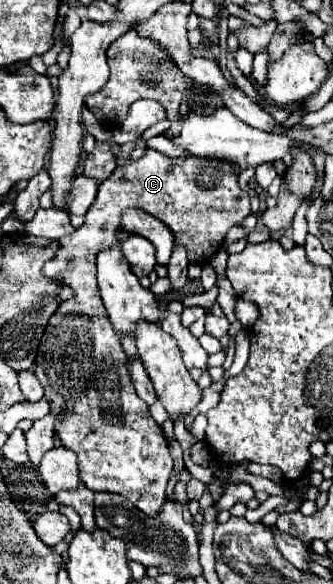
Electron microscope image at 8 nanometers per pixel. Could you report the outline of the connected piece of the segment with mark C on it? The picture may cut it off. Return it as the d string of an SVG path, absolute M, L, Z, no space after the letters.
M148 149L142 159L132 161L124 167L116 167L116 171L104 183L100 183L96 201L86 213L86 223L76 233L60 239L60 249L56 257L50 259L42 269L44 275L56 277L58 281L70 285L76 291L76 297L72 301L64 301L58 307L56 313L62 317L52 317L48 321L36 357L36 375L44 385L44 395L50 401L50 409L52 413L64 413L62 419L56 423L56 433L62 445L78 455L80 479L86 487L90 487L92 491L120 493L146 515L156 517L158 509L166 501L166 483L172 475L174 461L170 457L168 441L164 439L162 427L150 417L148 405L136 395L130 373L126 369L128 357L122 351L110 319L106 317L106 309L102 305L96 285L94 257L100 249L115 243L116 225L120 225L122 213L126 209L142 209L158 217L172 229L176 245L184 245L188 249L190 263L206 263L222 247L228 229L250 215L250 197L238 187L238 175L234 175L232 167L224 161L202 157L172 159L154 149Z

